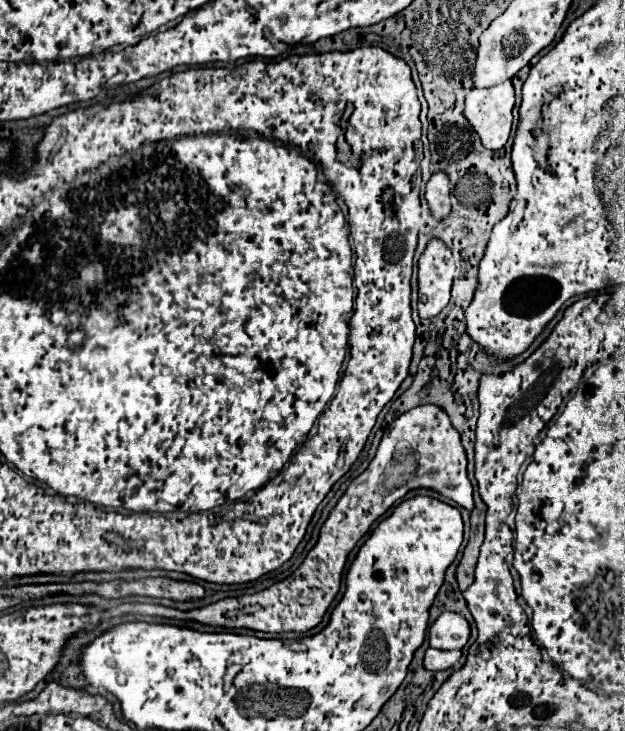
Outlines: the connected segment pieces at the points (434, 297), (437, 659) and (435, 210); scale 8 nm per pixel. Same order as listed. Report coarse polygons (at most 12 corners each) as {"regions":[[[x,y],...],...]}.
{"regions":[[[432,240],[418,260],[418,314],[450,300],[454,260]],[[428,648],[424,668],[448,670],[460,660],[460,650]],[[436,172],[426,184],[432,216],[450,212],[450,180]]]}

